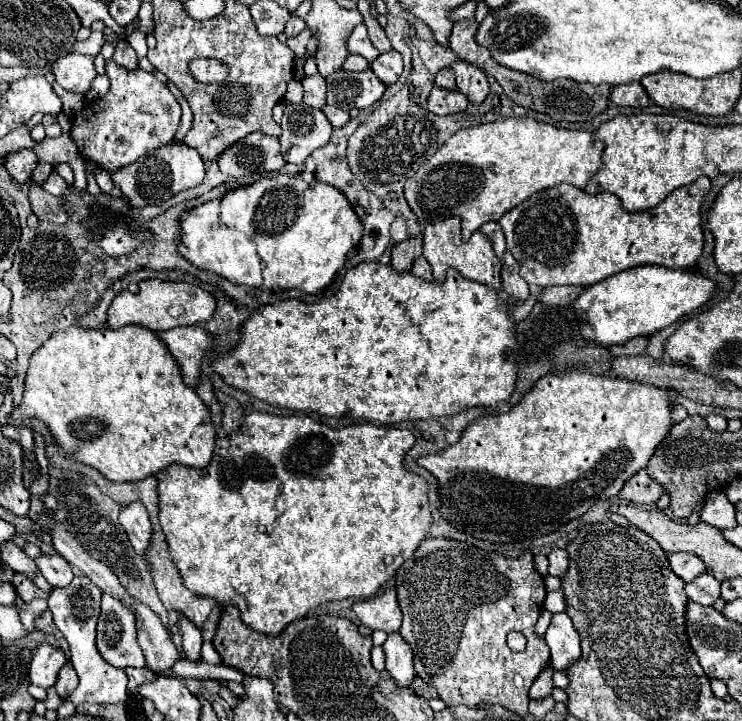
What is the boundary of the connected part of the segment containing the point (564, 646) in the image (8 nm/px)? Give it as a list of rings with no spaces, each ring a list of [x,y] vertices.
[[[557,612],[545,632],[545,640],[551,648],[551,668],[557,672],[567,672],[571,664],[581,658],[579,634],[567,616],[567,612]]]

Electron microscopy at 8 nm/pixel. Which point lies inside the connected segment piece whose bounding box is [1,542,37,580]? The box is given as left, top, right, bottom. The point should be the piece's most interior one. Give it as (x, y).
(12, 556)

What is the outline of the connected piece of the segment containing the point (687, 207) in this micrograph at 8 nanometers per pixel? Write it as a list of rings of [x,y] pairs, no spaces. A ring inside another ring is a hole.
[[[697,178],[689,186],[673,190],[651,210],[627,212],[613,194],[589,196],[571,184],[559,184],[533,194],[509,210],[501,216],[499,224],[507,240],[507,250],[521,266],[519,276],[529,286],[591,286],[617,272],[645,264],[659,264],[673,270],[693,268],[703,250],[699,208],[709,188],[709,178]]]

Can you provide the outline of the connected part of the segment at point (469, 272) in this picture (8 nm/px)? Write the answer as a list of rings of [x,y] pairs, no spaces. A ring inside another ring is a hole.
[[[445,218],[427,222],[423,230],[423,256],[433,268],[435,282],[445,280],[445,272],[455,268],[463,278],[485,282],[495,292],[501,292],[501,260],[495,256],[491,240],[485,240],[485,235],[479,231],[472,234],[467,242],[461,242],[461,220],[459,218]]]

